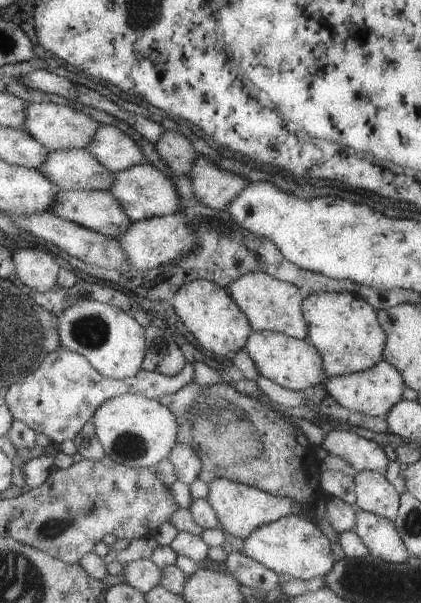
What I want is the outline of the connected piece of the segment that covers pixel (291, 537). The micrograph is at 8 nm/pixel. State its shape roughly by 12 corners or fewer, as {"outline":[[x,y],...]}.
{"outline":[[296,513],[260,525],[240,552],[282,577],[323,577],[330,540]]}

